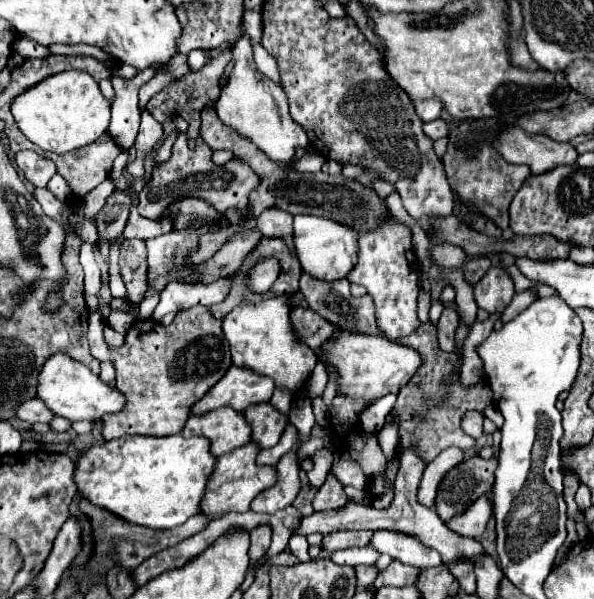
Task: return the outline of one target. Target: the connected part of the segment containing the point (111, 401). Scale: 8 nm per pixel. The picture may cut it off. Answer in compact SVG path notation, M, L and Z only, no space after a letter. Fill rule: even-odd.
M65 353L51 355L45 365L41 367L41 375L37 381L37 399L45 403L45 407L59 417L65 417L69 421L99 421L107 413L117 413L125 405L125 397L117 391L105 385L97 375L93 375L85 365L79 361L73 361Z

